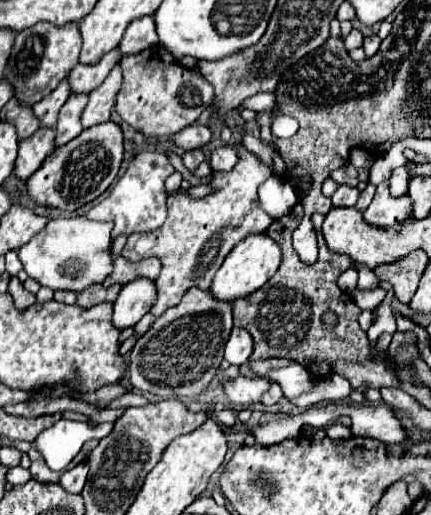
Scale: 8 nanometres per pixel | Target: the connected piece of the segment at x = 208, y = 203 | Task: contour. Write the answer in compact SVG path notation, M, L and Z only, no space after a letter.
M232 126L232 132L238 134L234 144L234 150L238 152L238 164L228 172L212 172L212 192L204 198L190 198L188 194L178 192L168 194L168 218L162 228L150 234L128 236L128 242L122 250L122 256L132 262L148 256L158 256L162 260L162 272L156 280L158 300L152 306L154 316L160 316L170 306L176 306L188 288L210 288L214 274L224 262L224 256L236 246L236 242L240 242L246 234L264 232L272 224L272 218L260 208L256 200L258 186L268 176L272 176L272 170L256 154L246 150L242 144L246 130L242 126Z

